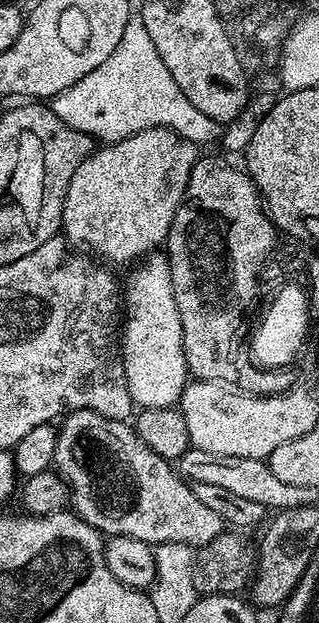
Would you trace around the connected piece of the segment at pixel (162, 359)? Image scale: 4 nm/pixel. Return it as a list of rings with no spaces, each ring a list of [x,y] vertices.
[[[151,253],[135,268],[137,269],[132,273],[127,287],[125,283],[125,318],[121,323],[121,354],[125,381],[129,385],[131,401],[136,408],[175,407],[183,395],[183,388],[189,382],[189,372],[185,361],[181,320],[175,313],[176,306],[173,302],[171,266],[166,254]]]

